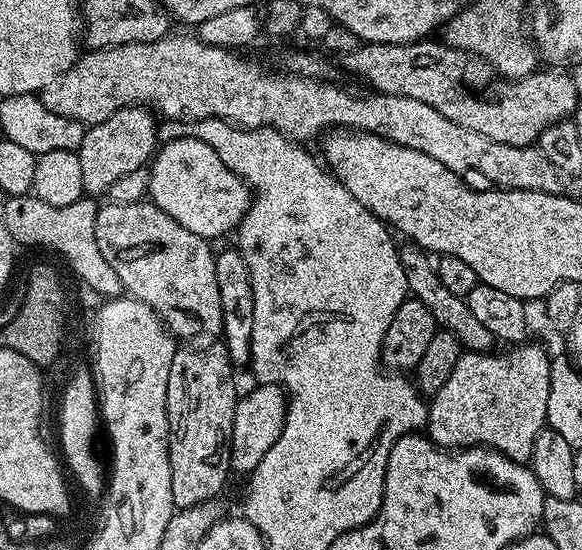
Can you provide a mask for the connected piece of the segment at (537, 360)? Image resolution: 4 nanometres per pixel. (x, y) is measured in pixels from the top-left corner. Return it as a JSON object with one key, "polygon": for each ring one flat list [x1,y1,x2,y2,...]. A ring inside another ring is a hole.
{"polygon":[[523,341,503,355,466,351,452,377,428,403,425,430,440,447,493,447,518,463,526,463,536,437,546,426,551,352,537,341]]}

